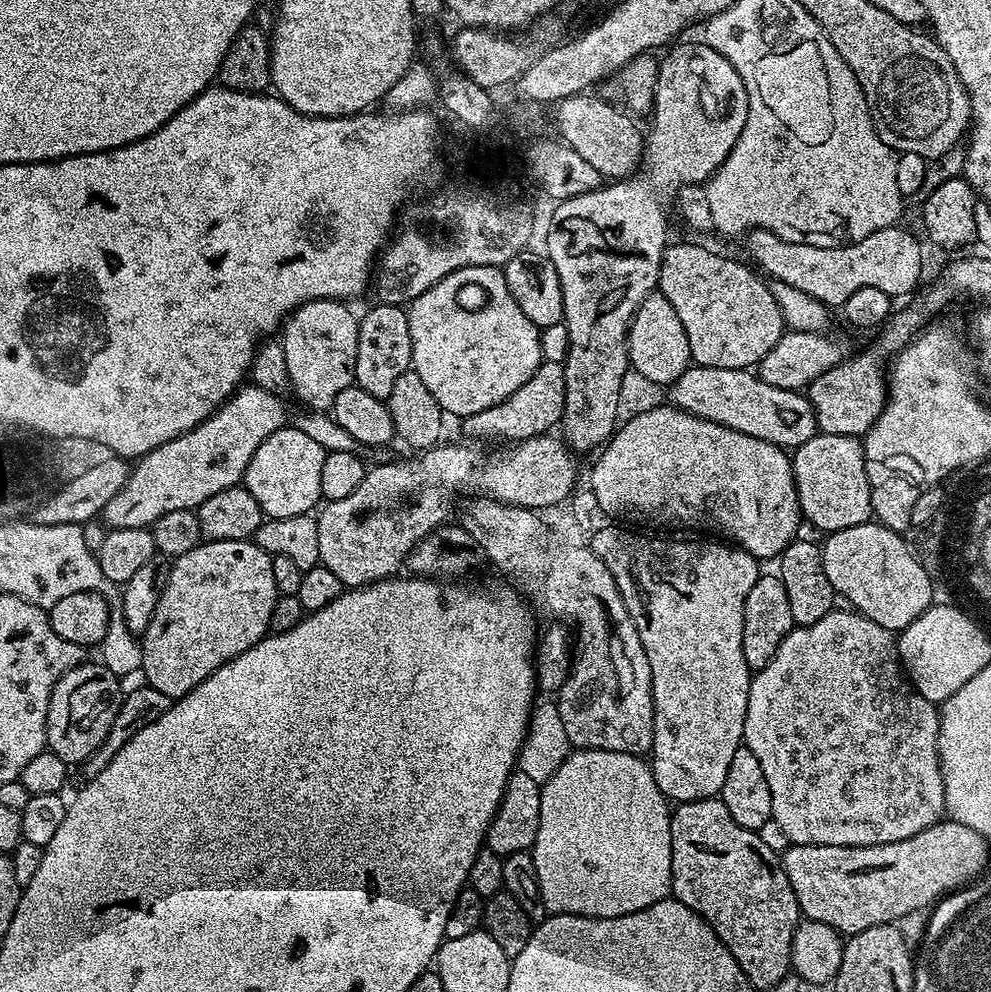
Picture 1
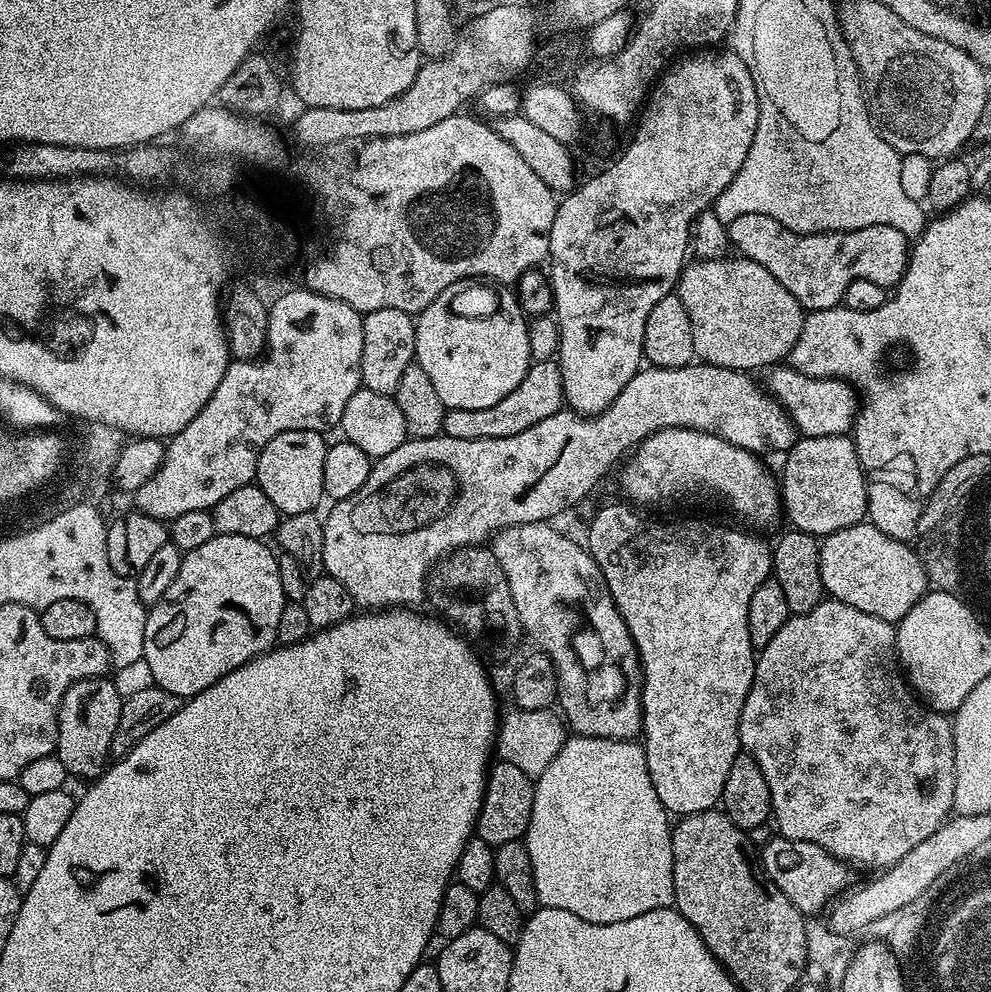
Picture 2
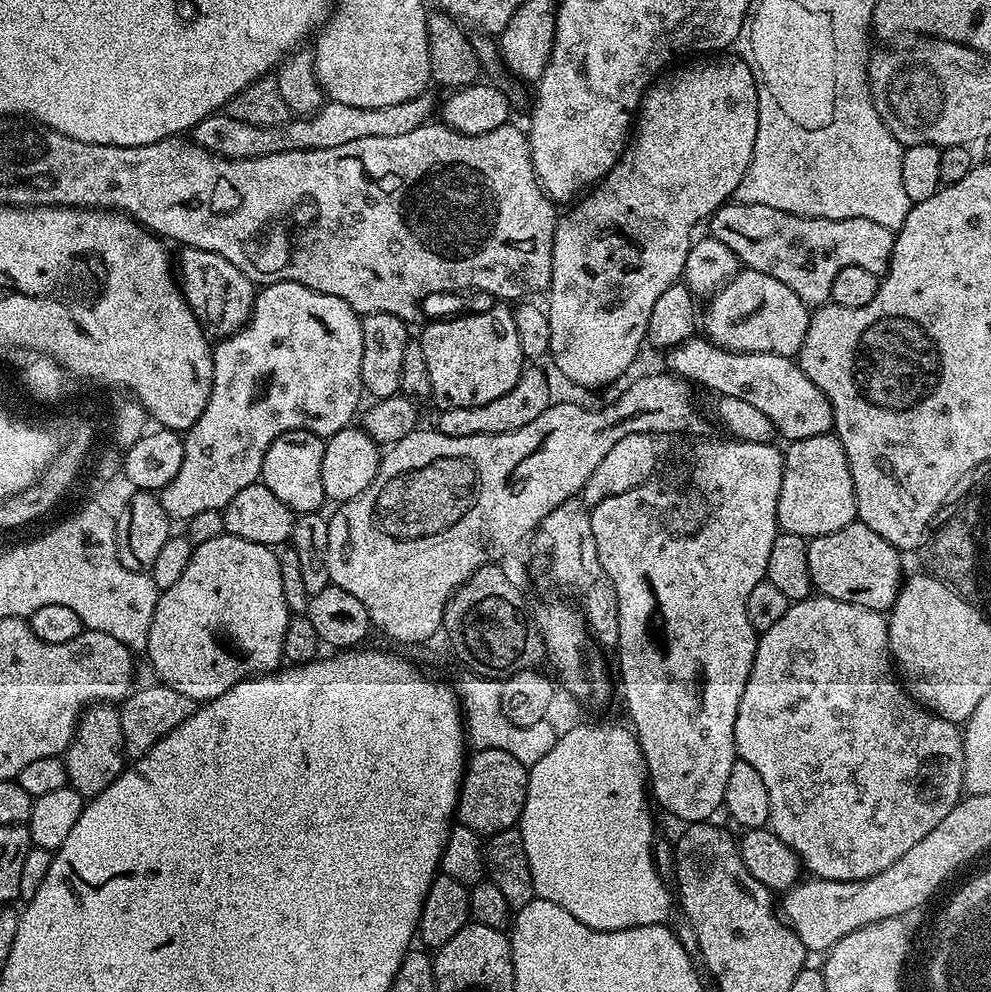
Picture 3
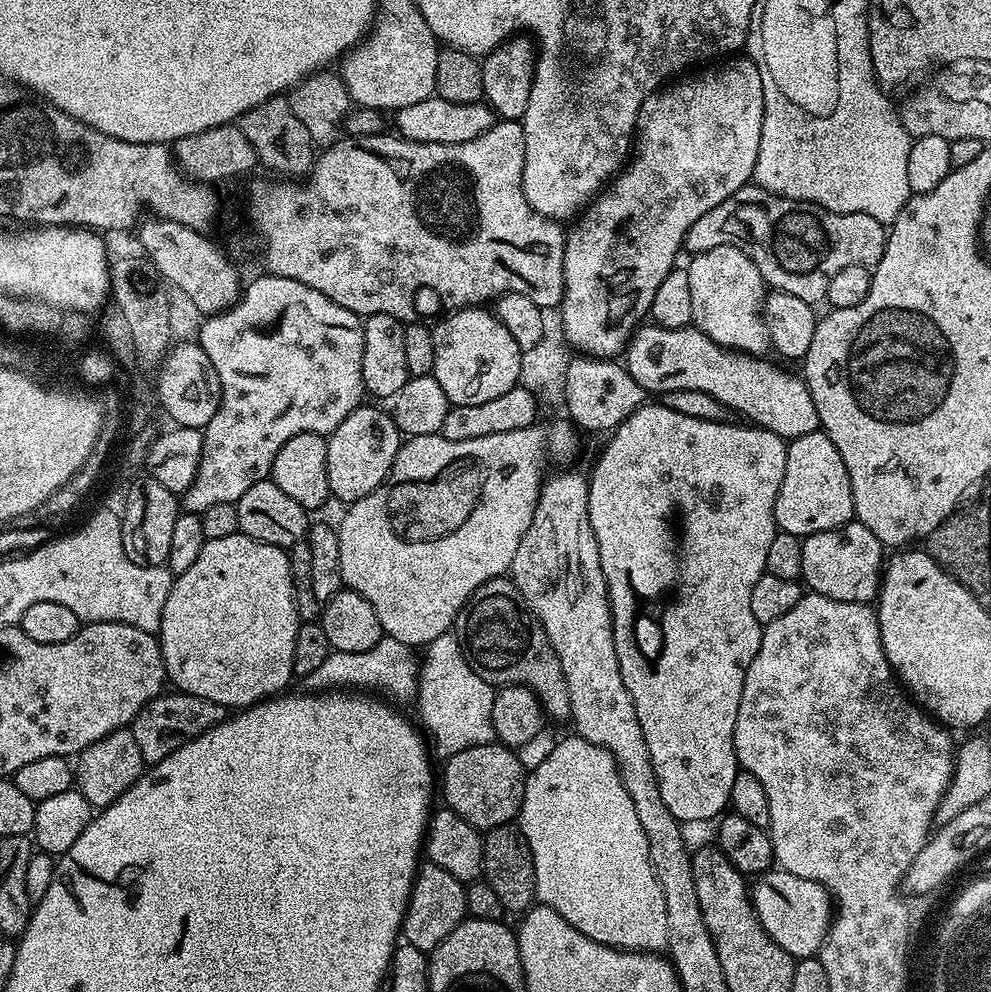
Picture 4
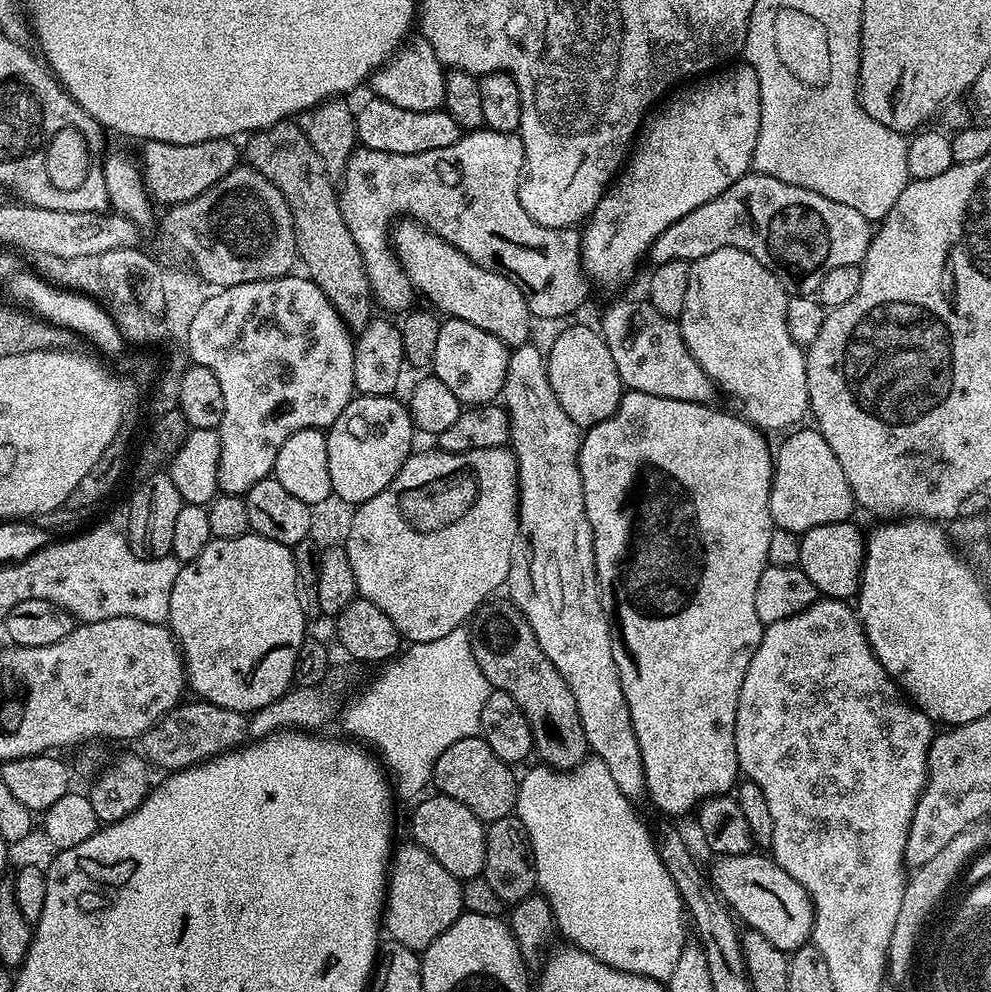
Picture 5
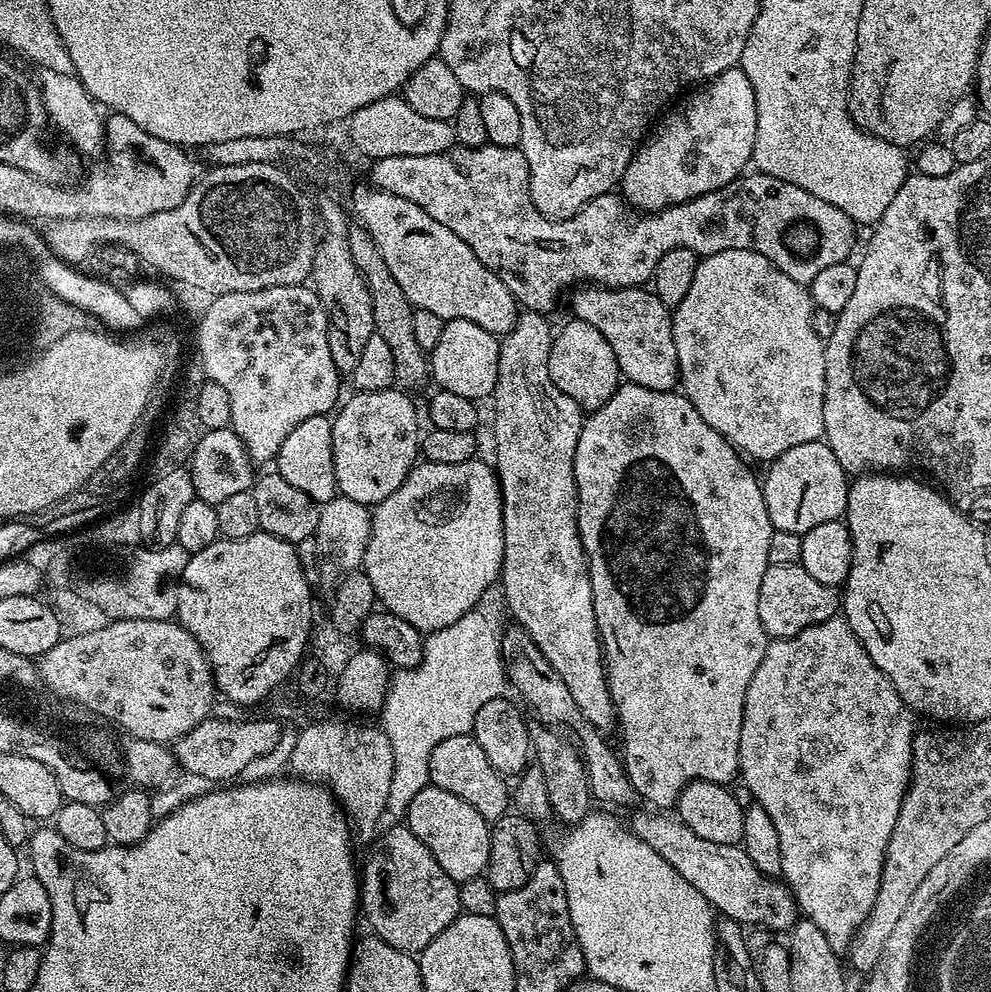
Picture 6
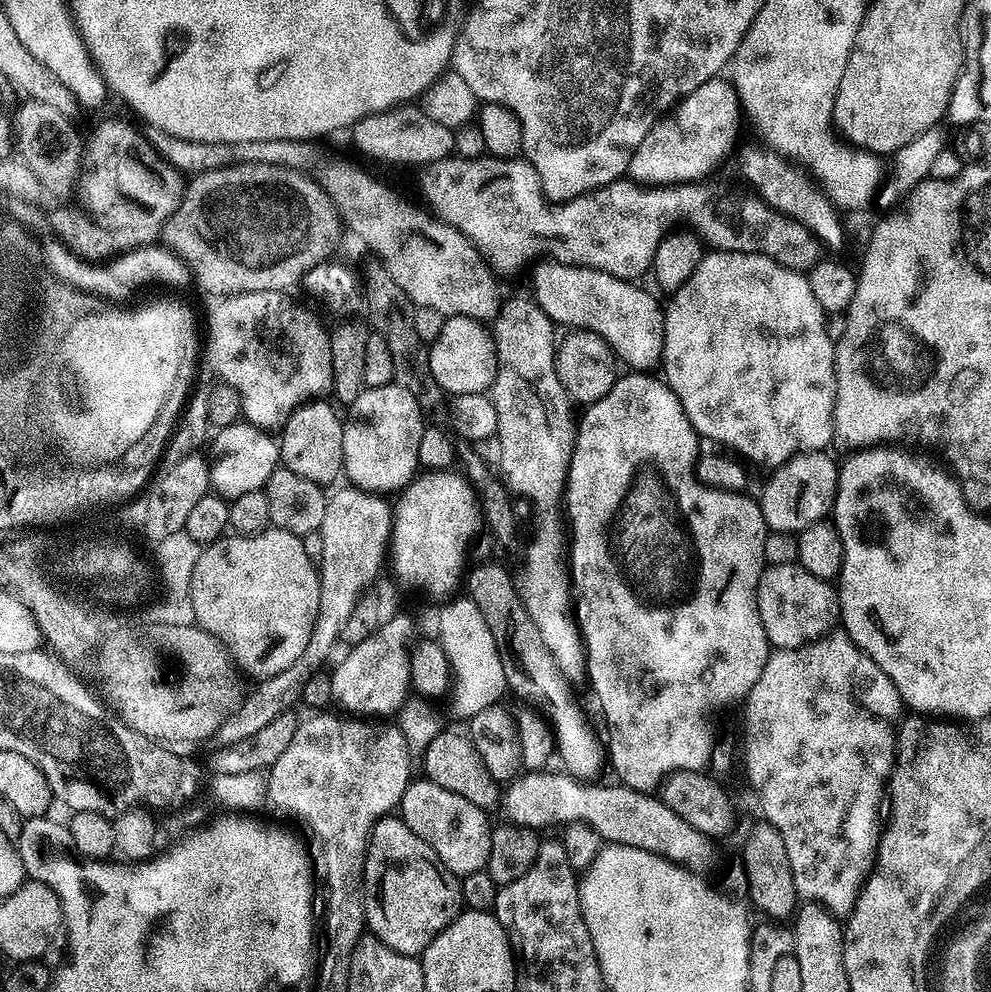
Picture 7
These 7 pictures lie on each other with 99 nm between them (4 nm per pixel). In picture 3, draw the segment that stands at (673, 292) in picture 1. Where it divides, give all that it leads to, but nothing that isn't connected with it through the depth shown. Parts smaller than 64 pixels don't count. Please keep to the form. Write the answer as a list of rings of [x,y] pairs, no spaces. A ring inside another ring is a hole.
[[[744,268],[736,273],[727,284],[716,289],[712,293],[710,299],[707,301],[708,309],[703,309],[702,312],[702,330],[704,328],[705,337],[711,341],[712,344],[718,345],[722,349],[729,349],[732,352],[746,352],[746,353],[776,353],[779,356],[795,357],[799,355],[802,342],[805,341],[806,330],[809,329],[809,305],[802,302],[802,298],[798,298],[798,294],[794,294],[794,290],[790,290],[790,286],[785,286],[783,282],[778,282],[778,278],[770,278],[770,274],[762,274],[753,268]]]

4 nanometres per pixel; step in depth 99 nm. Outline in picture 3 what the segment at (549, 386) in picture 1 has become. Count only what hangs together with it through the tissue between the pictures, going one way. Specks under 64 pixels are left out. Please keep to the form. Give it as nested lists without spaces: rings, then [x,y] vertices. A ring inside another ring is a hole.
[[[525,367],[518,382],[502,398],[494,398],[494,402],[486,402],[482,406],[448,406],[434,424],[435,431],[446,434],[450,438],[470,438],[471,436],[497,436],[510,430],[522,430],[522,426],[530,426],[542,410],[552,405],[550,398],[548,373],[544,368]]]

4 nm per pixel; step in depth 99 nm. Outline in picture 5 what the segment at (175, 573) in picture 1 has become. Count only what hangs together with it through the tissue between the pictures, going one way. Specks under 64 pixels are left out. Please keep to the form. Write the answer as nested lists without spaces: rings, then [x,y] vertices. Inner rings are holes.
[[[255,534],[229,540],[212,539],[206,546],[206,550],[202,550],[202,554],[198,554],[198,558],[181,563],[178,578],[174,578],[174,590],[170,590],[170,614],[166,624],[179,644],[187,687],[191,690],[193,688],[199,699],[222,706],[226,710],[245,714],[251,714],[264,706],[269,706],[293,687],[296,679],[298,650],[304,645],[306,639],[306,617],[302,610],[302,602],[298,602],[298,586],[296,585],[292,548],[282,542],[274,542],[270,538],[262,538]]]

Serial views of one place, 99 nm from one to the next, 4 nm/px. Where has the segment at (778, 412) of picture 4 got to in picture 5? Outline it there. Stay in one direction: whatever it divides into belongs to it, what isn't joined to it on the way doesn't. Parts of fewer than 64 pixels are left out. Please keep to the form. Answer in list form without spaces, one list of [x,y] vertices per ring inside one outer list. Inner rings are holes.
[[[647,299],[640,300],[620,300],[617,304],[612,304],[604,312],[604,317],[598,323],[599,331],[602,333],[606,346],[610,348],[611,357],[614,358],[614,363],[617,366],[618,374],[621,376],[621,382],[625,389],[641,392],[642,394],[654,394],[658,398],[674,398],[682,402],[698,402],[699,404],[709,403],[713,398],[712,395],[717,395],[718,389],[707,374],[702,370],[702,366],[698,366],[698,362],[690,354],[690,350],[686,346],[686,342],[680,333],[680,325],[673,317],[663,316],[658,314],[658,310],[654,310],[654,306],[648,303]]]

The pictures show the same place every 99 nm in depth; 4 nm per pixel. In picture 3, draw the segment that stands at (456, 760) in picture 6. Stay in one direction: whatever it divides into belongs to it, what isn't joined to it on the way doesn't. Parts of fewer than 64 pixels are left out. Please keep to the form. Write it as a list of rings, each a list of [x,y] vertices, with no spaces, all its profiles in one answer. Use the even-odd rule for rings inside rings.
[[[487,748],[481,752],[473,751],[467,757],[464,765],[464,781],[460,783],[460,801],[456,804],[456,816],[459,823],[466,825],[470,830],[474,830],[482,838],[517,827],[526,802],[527,789],[528,768],[522,762],[518,762],[518,758],[506,754],[506,750]]]

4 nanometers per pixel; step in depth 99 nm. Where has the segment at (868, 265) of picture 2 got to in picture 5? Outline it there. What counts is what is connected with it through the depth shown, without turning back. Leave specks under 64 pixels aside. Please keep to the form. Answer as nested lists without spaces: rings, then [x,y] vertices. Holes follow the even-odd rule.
[[[753,171],[738,178],[730,190],[722,190],[718,198],[690,210],[686,218],[678,218],[652,243],[647,259],[653,265],[698,258],[706,258],[706,254],[714,254],[719,248],[737,248],[746,250],[753,258],[758,258],[766,270],[776,275],[784,287],[792,294],[815,294],[822,278],[834,266],[863,265],[866,254],[872,245],[873,225],[858,210],[850,206],[842,206],[842,202],[834,202],[830,198],[822,198],[822,194],[814,194],[814,190],[806,190],[802,186],[794,186],[790,180],[770,178]]]

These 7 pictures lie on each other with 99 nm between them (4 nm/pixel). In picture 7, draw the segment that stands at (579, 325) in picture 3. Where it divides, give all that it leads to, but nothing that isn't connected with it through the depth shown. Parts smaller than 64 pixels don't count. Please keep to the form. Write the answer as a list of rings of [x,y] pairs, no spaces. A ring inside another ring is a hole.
[[[721,79],[702,82],[698,90],[650,126],[650,134],[638,142],[638,150],[630,158],[627,175],[645,186],[675,186],[711,177],[716,163],[727,158],[734,144],[738,106],[735,93]]]

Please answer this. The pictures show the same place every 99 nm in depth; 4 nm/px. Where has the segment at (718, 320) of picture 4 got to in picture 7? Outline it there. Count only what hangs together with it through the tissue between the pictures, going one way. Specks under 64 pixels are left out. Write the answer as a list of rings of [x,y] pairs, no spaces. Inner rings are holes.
[[[712,250],[700,259],[694,274],[690,274],[690,278],[686,278],[686,282],[675,289],[671,296],[672,301],[666,304],[662,321],[662,379],[670,386],[670,390],[674,390],[697,437],[704,439],[705,436],[708,440],[717,440],[718,443],[733,448],[728,449],[733,453],[741,452],[736,454],[745,461],[753,460],[756,464],[765,464],[768,470],[779,468],[800,452],[818,452],[829,447],[827,444],[834,440],[836,431],[836,341],[828,333],[829,317],[818,304],[818,298],[814,298],[814,290],[810,288],[808,277],[803,271],[787,268],[779,264],[774,256],[763,256],[757,252]]]

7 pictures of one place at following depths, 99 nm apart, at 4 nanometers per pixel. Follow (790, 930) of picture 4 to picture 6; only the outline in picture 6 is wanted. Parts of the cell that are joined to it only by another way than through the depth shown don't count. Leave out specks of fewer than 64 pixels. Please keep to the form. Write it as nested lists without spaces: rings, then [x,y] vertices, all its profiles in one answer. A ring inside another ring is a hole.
[[[664,810],[647,811],[633,814],[630,821],[632,833],[646,842],[654,854],[674,866],[674,870],[678,870],[678,874],[682,874],[682,878],[686,878],[686,882],[690,882],[690,886],[694,886],[694,890],[698,890],[721,917],[737,920],[745,926],[757,924],[760,928],[773,928],[784,933],[796,923],[798,909],[791,888],[779,879],[762,874],[740,844],[706,842],[706,838],[698,838],[698,834],[675,815]]]

